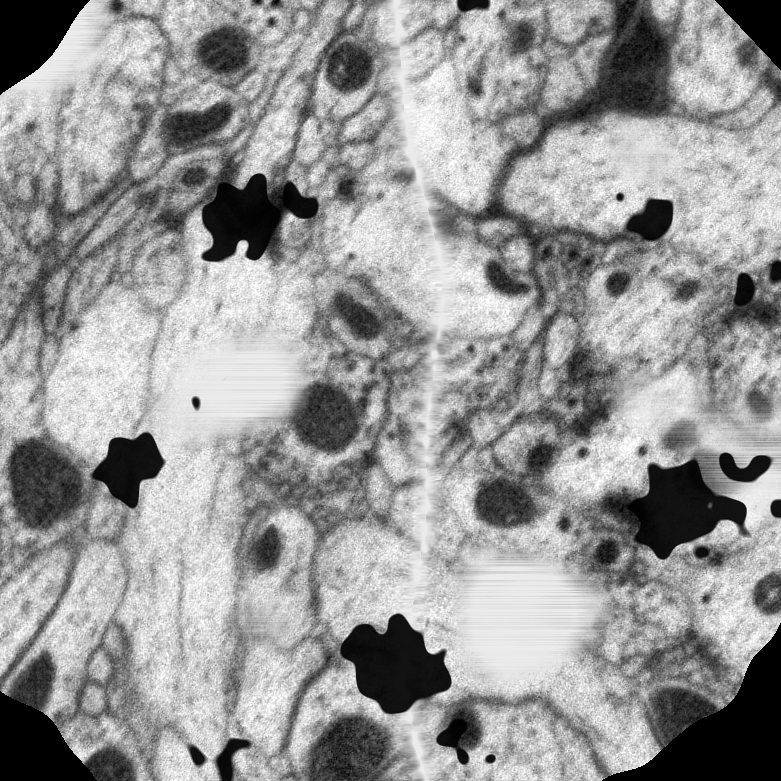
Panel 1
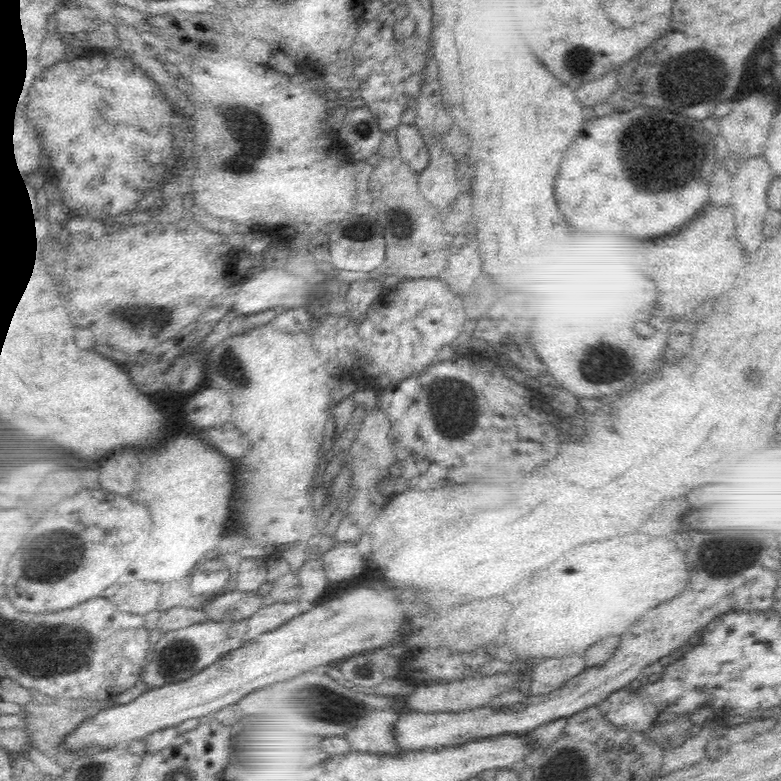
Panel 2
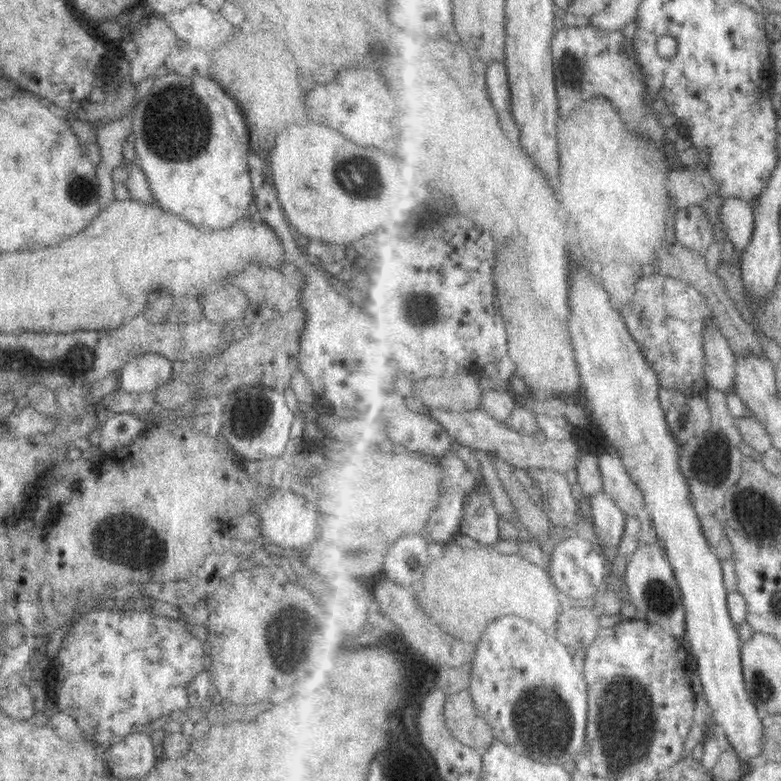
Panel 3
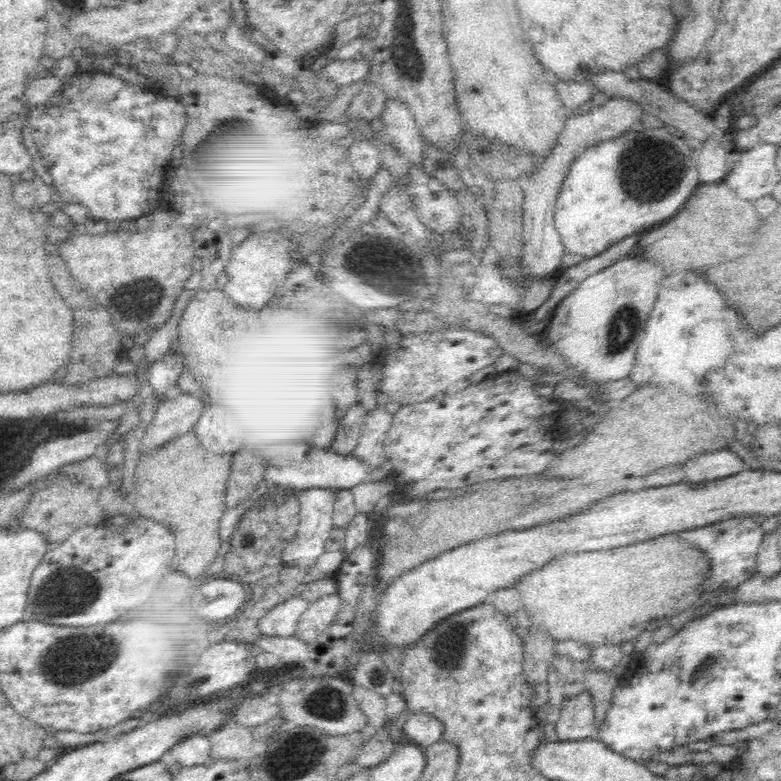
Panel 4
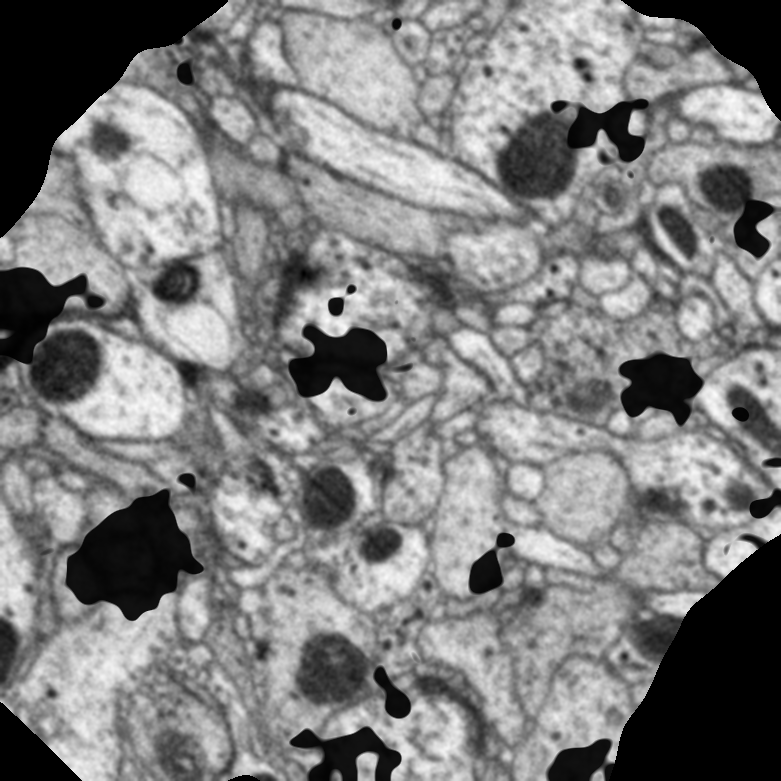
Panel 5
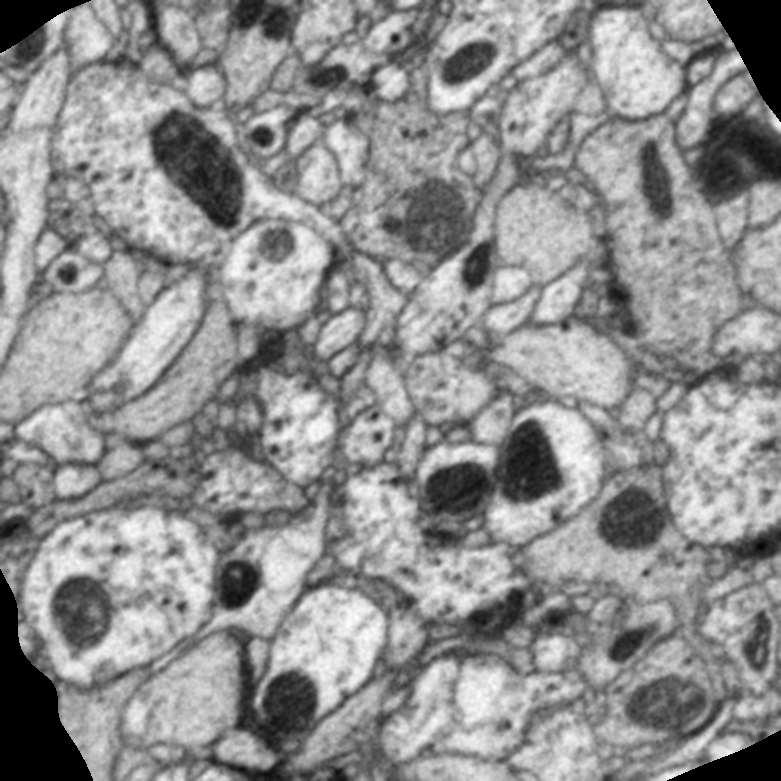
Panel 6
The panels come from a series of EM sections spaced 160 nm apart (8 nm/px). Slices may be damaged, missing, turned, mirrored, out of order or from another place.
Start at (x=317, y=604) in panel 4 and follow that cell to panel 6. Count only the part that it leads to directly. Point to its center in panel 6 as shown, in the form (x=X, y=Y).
(x=319, y=181)

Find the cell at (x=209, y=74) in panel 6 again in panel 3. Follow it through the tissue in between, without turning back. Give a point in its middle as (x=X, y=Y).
(x=718, y=358)

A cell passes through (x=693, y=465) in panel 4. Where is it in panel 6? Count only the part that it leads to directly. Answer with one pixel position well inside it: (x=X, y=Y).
(x=70, y=481)

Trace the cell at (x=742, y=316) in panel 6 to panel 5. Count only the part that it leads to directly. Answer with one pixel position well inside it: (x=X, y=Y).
(x=474, y=646)

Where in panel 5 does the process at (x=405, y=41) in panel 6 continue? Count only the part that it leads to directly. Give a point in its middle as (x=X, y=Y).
(x=736, y=290)

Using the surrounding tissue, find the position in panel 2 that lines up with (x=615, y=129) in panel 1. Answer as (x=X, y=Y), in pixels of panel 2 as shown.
(x=42, y=435)

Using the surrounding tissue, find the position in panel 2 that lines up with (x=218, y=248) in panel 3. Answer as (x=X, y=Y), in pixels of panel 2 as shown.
(x=521, y=197)

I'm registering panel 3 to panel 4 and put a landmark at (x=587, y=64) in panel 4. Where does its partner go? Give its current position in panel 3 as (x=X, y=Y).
(x=75, y=186)

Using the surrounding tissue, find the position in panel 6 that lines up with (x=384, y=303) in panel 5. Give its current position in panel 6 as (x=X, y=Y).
(x=289, y=382)

